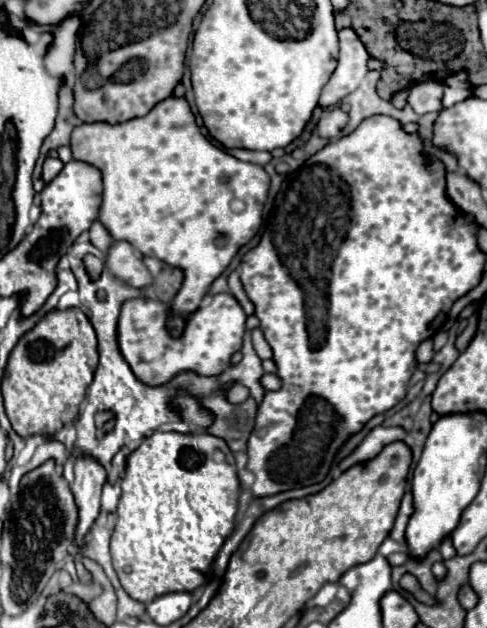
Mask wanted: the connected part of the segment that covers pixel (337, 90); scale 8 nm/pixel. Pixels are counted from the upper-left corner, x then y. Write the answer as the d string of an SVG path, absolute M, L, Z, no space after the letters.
M351 28L339 32L339 46L341 46L339 64L319 98L319 108L323 110L329 110L331 106L339 104L349 92L353 92L353 88L357 88L357 84L369 72L367 70L369 54L361 44L359 36Z

